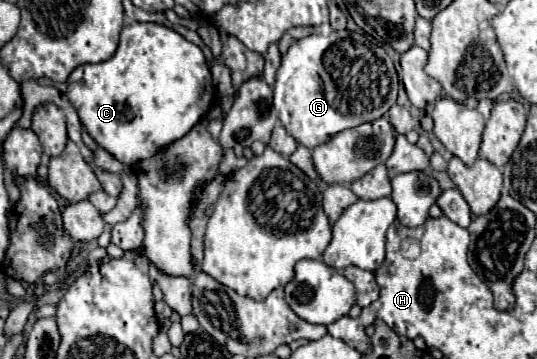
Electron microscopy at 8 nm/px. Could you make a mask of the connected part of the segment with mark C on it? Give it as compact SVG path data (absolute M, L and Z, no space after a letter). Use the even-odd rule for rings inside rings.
M134 22L120 32L120 46L116 54L100 64L82 64L68 78L66 96L76 108L86 132L98 146L118 158L130 170L136 170L138 162L156 156L172 142L184 138L214 104L214 84L208 62L202 50L180 36L176 30L162 24Z

